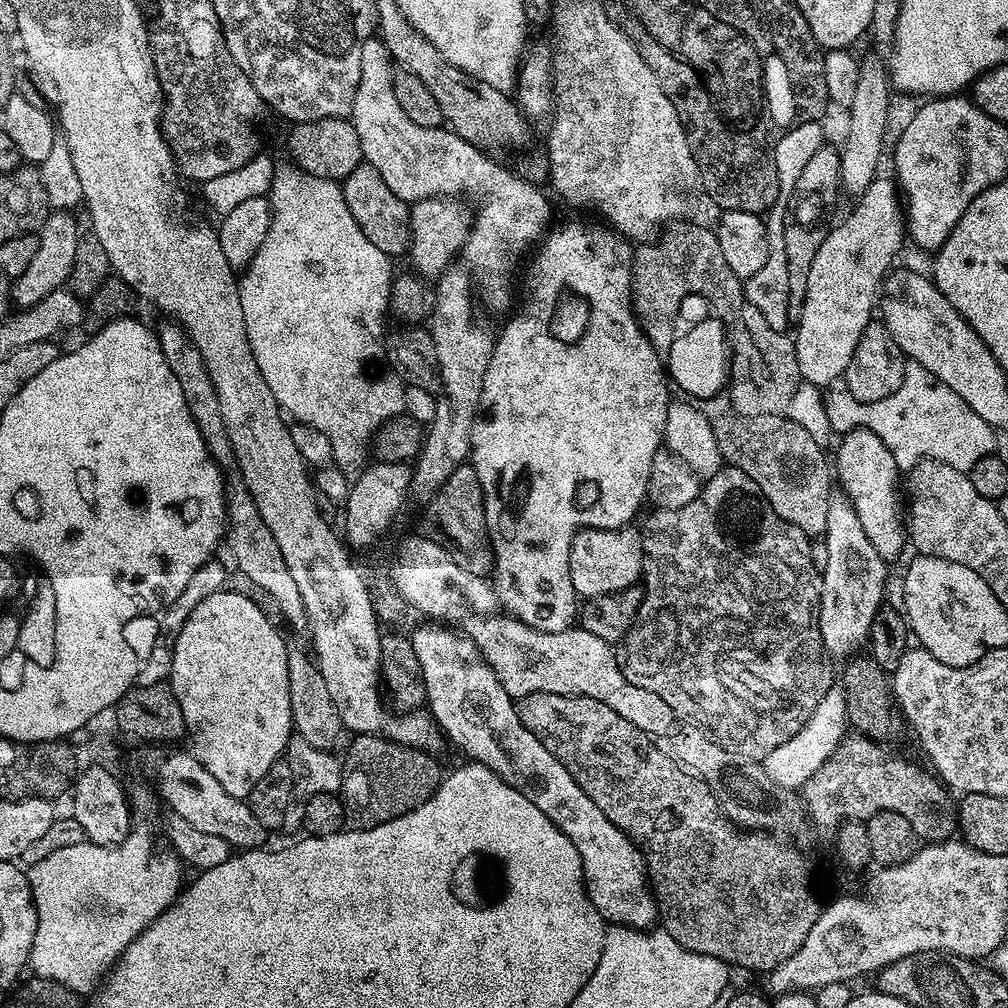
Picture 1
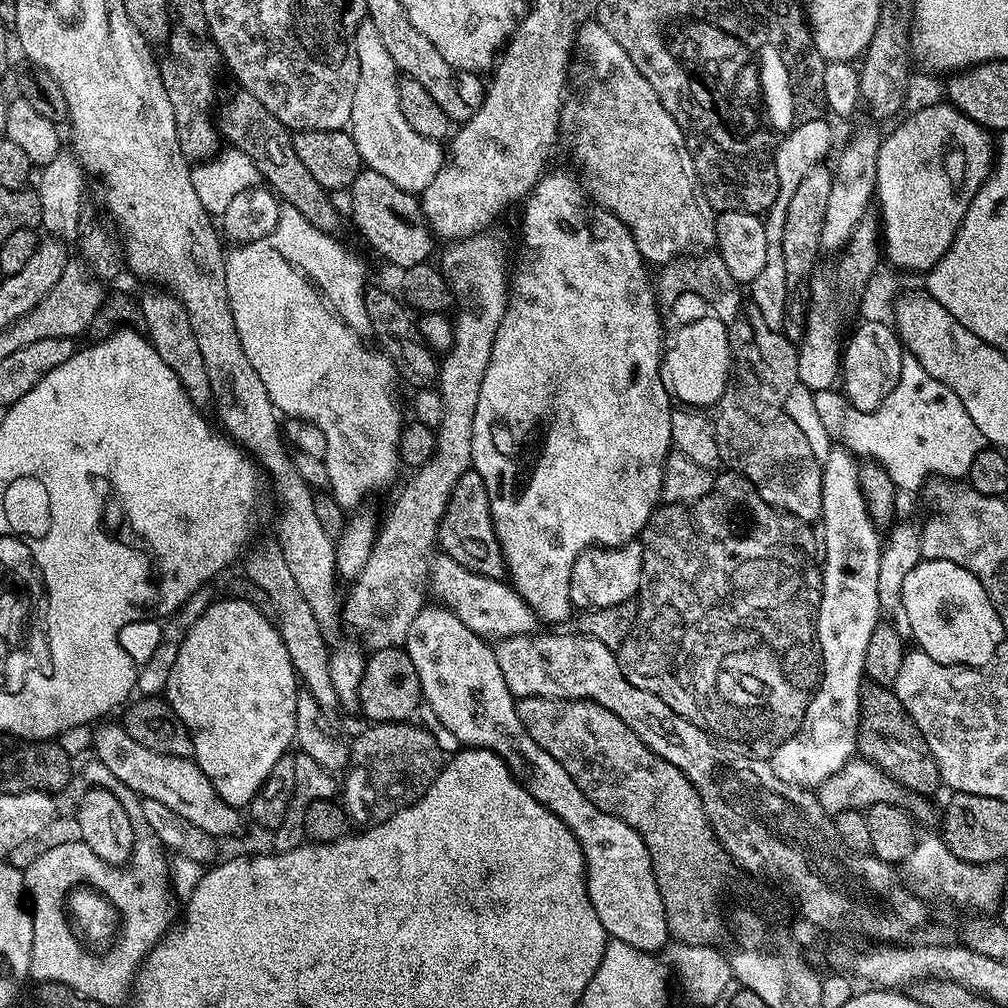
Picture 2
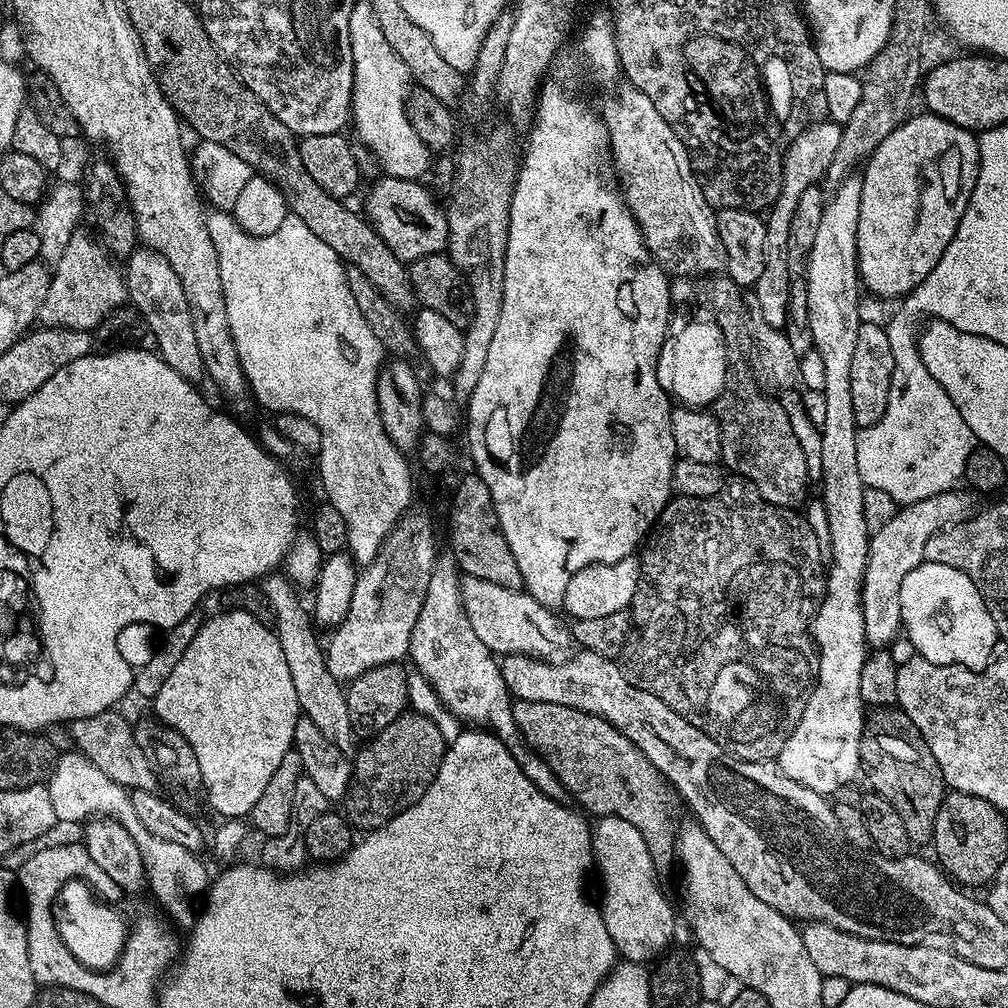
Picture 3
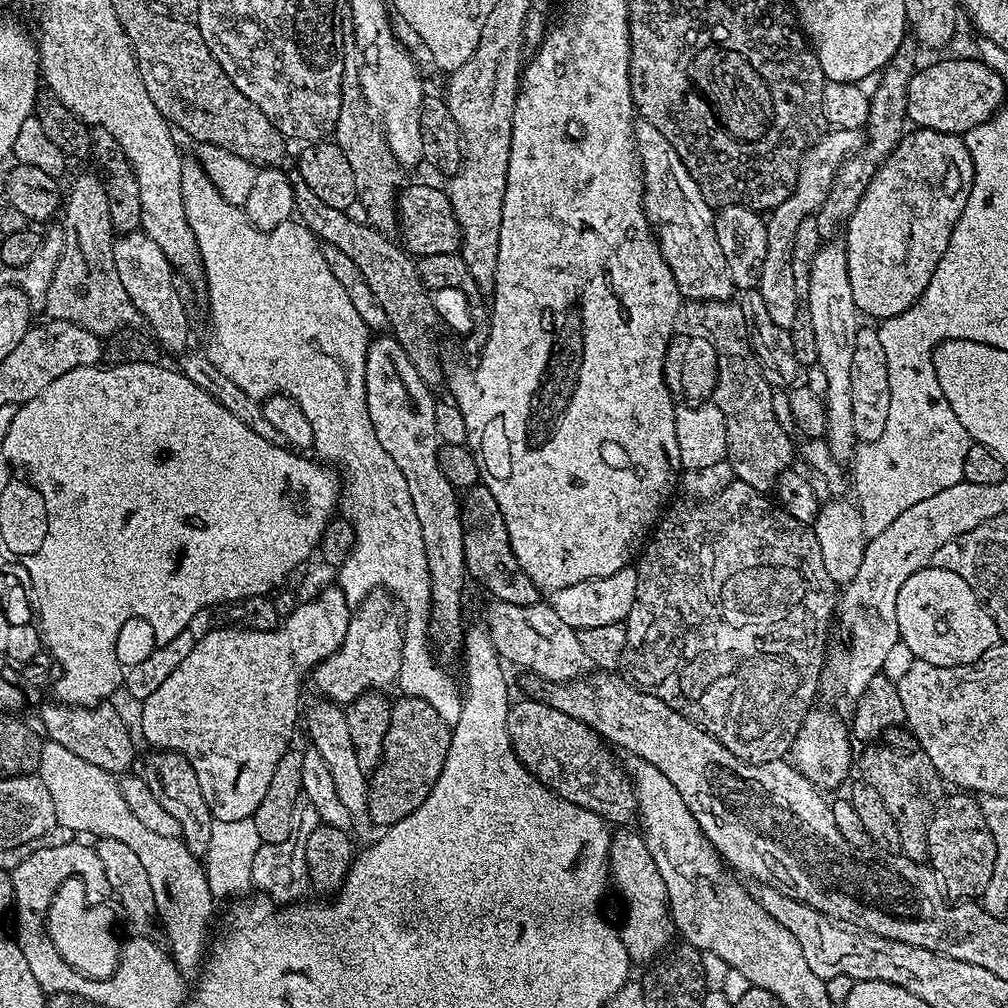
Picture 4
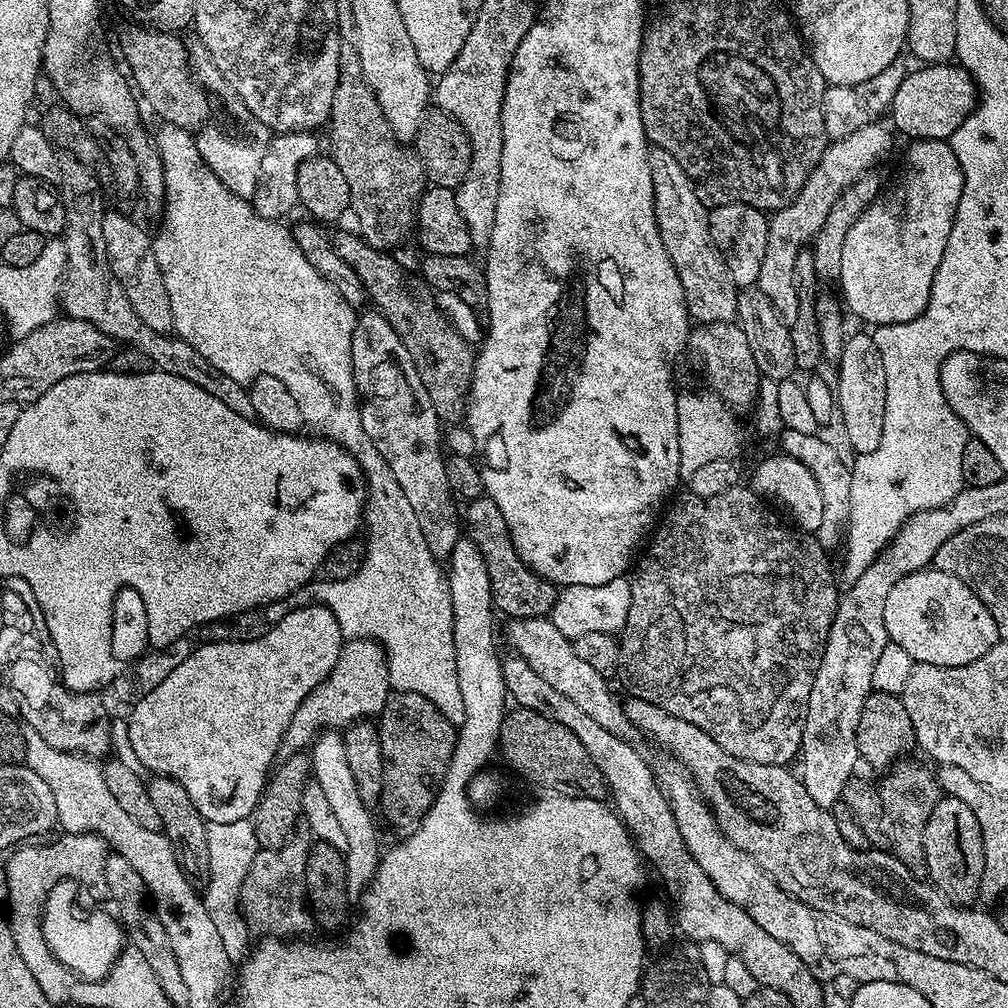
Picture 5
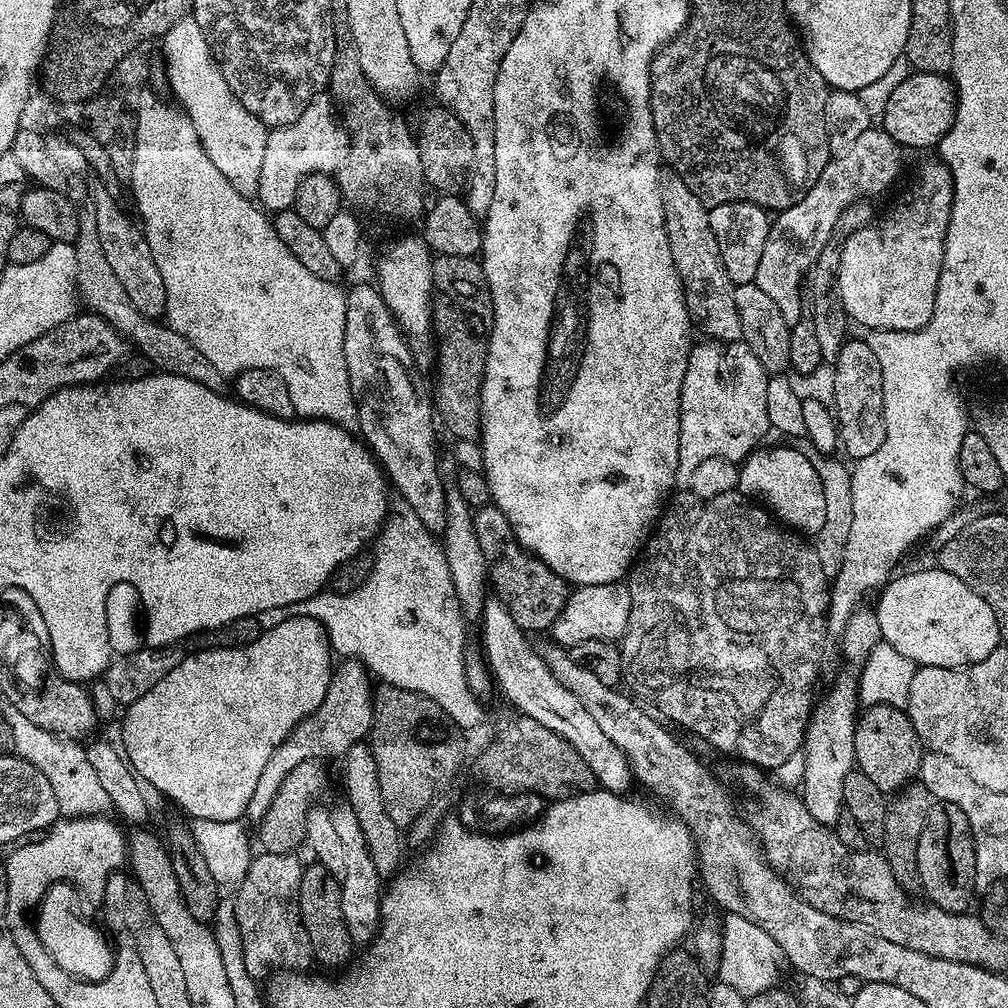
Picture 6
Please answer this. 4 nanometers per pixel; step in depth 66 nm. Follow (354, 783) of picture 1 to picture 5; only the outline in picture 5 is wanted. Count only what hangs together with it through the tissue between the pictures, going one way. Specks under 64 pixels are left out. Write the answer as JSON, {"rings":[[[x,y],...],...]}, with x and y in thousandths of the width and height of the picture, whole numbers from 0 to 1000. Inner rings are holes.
{"rings":[[[390,686],[375,707],[375,725],[381,749],[381,775],[375,802],[387,816],[404,822],[416,817],[427,804],[452,743],[454,722],[419,688]]]}

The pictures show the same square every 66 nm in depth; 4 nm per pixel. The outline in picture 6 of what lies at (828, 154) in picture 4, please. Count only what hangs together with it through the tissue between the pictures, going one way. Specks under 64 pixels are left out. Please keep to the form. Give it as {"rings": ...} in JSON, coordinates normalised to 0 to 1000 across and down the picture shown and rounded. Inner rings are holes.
{"rings":[[[862,125],[855,133],[851,133],[851,141],[847,141],[840,149],[826,154],[821,160],[819,169],[812,173],[812,181],[800,191],[788,204],[777,207],[774,214],[765,219],[762,231],[760,232],[760,244],[756,244],[756,257],[752,259],[752,272],[748,281],[752,288],[757,288],[763,296],[771,302],[776,315],[780,315],[783,323],[791,321],[794,317],[794,285],[800,282],[800,275],[812,256],[813,252],[819,245],[826,241],[826,234],[829,230],[829,221],[832,214],[840,205],[850,198],[864,195],[864,190],[877,190],[893,175],[893,151],[894,144],[883,137],[883,133],[877,131],[876,126]]]}

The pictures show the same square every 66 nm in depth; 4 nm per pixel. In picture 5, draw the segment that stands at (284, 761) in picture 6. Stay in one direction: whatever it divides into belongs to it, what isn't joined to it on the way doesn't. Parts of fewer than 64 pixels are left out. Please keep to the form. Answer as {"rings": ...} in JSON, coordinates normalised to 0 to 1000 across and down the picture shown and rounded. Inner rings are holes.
{"rings":[[[349,633],[341,640],[335,649],[335,657],[331,657],[331,665],[318,679],[307,688],[296,700],[288,720],[284,720],[284,728],[278,737],[277,749],[279,751],[292,750],[309,743],[310,735],[322,724],[341,724],[345,719],[360,715],[362,712],[372,711],[385,695],[387,680],[385,678],[385,656],[381,653],[381,644],[374,636],[368,633]]]}

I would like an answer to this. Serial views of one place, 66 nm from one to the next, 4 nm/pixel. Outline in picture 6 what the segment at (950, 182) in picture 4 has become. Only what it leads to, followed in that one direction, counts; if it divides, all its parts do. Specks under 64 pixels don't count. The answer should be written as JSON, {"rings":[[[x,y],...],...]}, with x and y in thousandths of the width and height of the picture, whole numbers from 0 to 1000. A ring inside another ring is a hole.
{"rings":[[[926,157],[913,167],[905,179],[897,202],[889,202],[877,215],[853,227],[837,239],[830,287],[842,318],[858,321],[858,326],[871,329],[910,329],[927,312],[931,276],[946,185],[942,169]]]}

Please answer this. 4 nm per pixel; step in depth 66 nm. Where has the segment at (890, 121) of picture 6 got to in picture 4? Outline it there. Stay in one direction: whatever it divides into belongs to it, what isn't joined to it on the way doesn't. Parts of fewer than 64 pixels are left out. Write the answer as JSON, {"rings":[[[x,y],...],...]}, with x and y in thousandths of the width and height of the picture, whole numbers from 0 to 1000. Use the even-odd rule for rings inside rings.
{"rings":[[[971,58],[965,60],[929,60],[926,63],[910,66],[903,79],[901,91],[900,118],[909,127],[922,127],[938,133],[955,133],[966,125],[978,121],[997,106],[996,91],[998,84],[994,77],[982,65],[978,65]]]}

